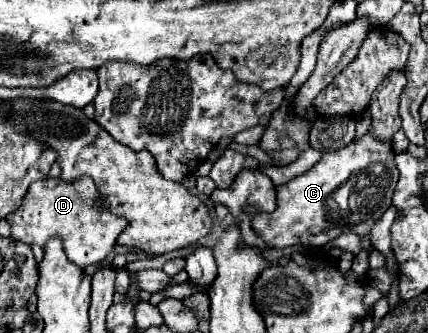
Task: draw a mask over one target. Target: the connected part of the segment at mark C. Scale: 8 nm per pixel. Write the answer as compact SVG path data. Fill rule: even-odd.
M366 133L362 139L356 139L338 151L324 153L322 159L306 173L280 185L276 211L258 213L252 219L252 229L274 249L284 249L290 245L324 247L342 233L358 235L358 225L360 237L370 237L372 225L392 205L396 181L398 169L394 163L392 141L380 141L372 137L372 133ZM346 181L350 181L350 203L348 207L340 207L334 199L334 191Z

